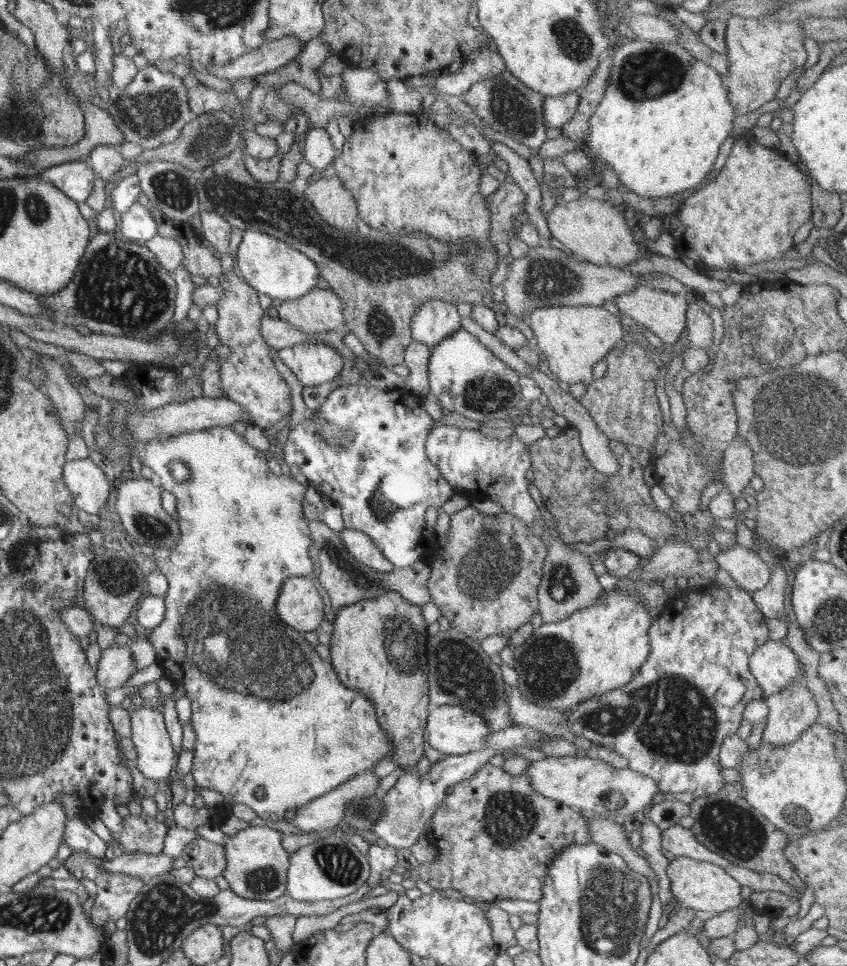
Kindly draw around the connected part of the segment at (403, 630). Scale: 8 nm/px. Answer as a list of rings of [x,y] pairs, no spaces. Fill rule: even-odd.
[[[385,592],[378,598],[350,604],[338,610],[334,623],[333,638],[330,641],[332,654],[331,666],[345,688],[362,691],[375,706],[377,721],[389,736],[393,746],[391,755],[395,764],[404,771],[415,770],[415,766],[424,755],[424,735],[427,716],[431,709],[429,704],[428,661],[426,631],[427,623],[422,617],[420,605],[406,602],[398,592]]]

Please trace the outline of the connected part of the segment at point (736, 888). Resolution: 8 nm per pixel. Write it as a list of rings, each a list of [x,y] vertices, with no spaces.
[[[676,857],[667,866],[667,875],[675,899],[694,911],[721,913],[739,907],[742,902],[742,885],[717,864]]]

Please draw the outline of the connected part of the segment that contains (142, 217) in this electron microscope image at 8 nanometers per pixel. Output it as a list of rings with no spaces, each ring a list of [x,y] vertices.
[[[140,203],[129,206],[126,212],[117,215],[116,234],[130,242],[143,243],[152,237],[158,238],[157,224],[151,212]]]

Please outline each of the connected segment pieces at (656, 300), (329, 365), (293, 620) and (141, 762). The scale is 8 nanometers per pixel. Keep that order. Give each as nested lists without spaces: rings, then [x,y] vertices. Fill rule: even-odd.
[[[638,286],[634,291],[615,296],[614,302],[619,306],[622,314],[630,316],[632,320],[636,320],[636,325],[641,324],[643,329],[648,329],[657,337],[660,337],[664,344],[668,342],[674,346],[685,330],[687,310],[690,304],[683,296],[672,295],[672,293],[660,289],[653,290],[648,286]]]
[[[307,342],[278,350],[280,360],[292,370],[303,386],[318,386],[335,380],[343,369],[341,354],[322,342]]]
[[[312,576],[289,577],[281,586],[276,613],[288,626],[300,633],[316,631],[324,620],[324,602]]]
[[[138,707],[131,712],[131,741],[137,755],[134,764],[146,778],[160,782],[175,766],[175,748],[158,709]]]

